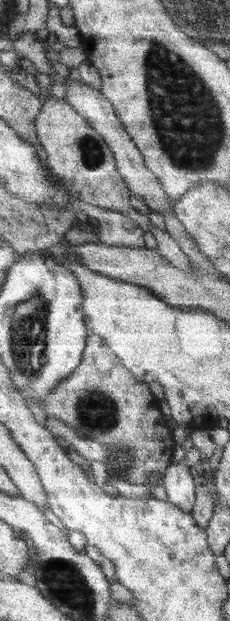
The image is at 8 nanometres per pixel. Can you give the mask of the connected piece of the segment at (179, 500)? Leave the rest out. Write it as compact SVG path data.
M170 464L164 476L164 489L167 499L178 508L192 514L196 506L196 479L186 464Z

